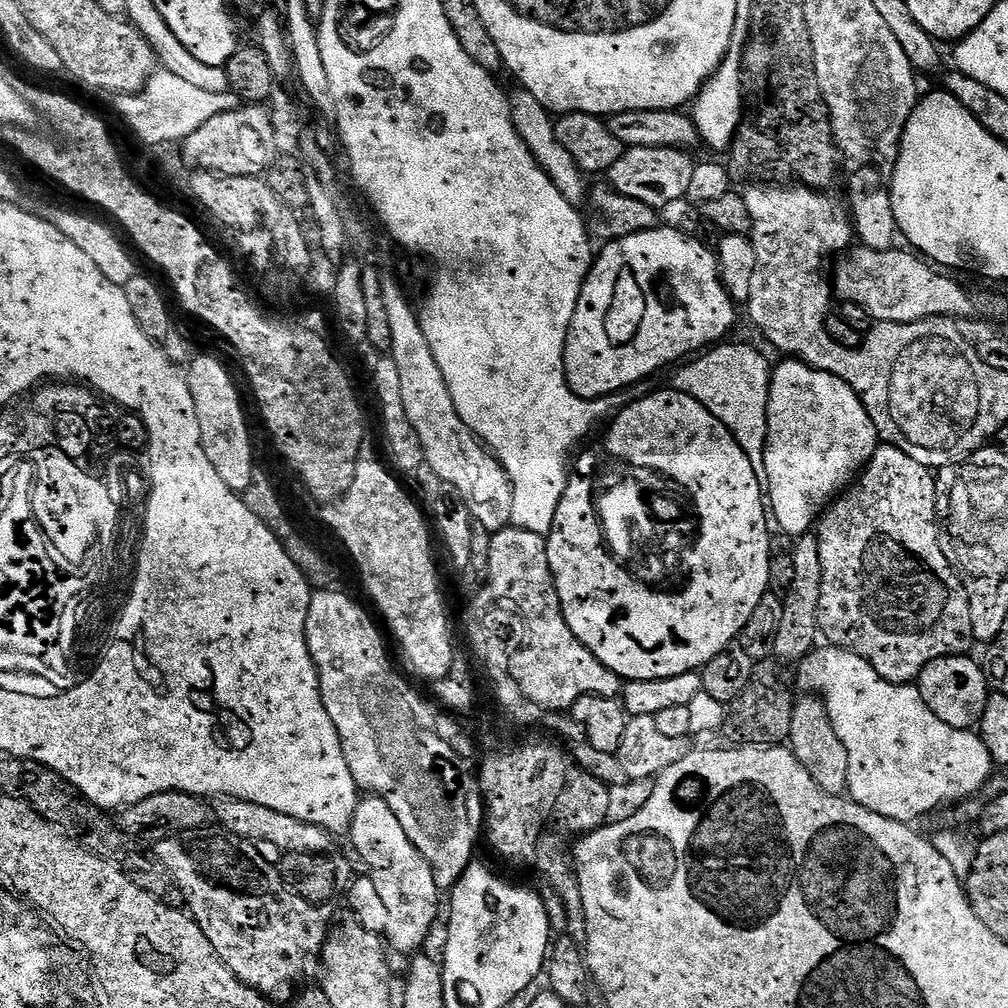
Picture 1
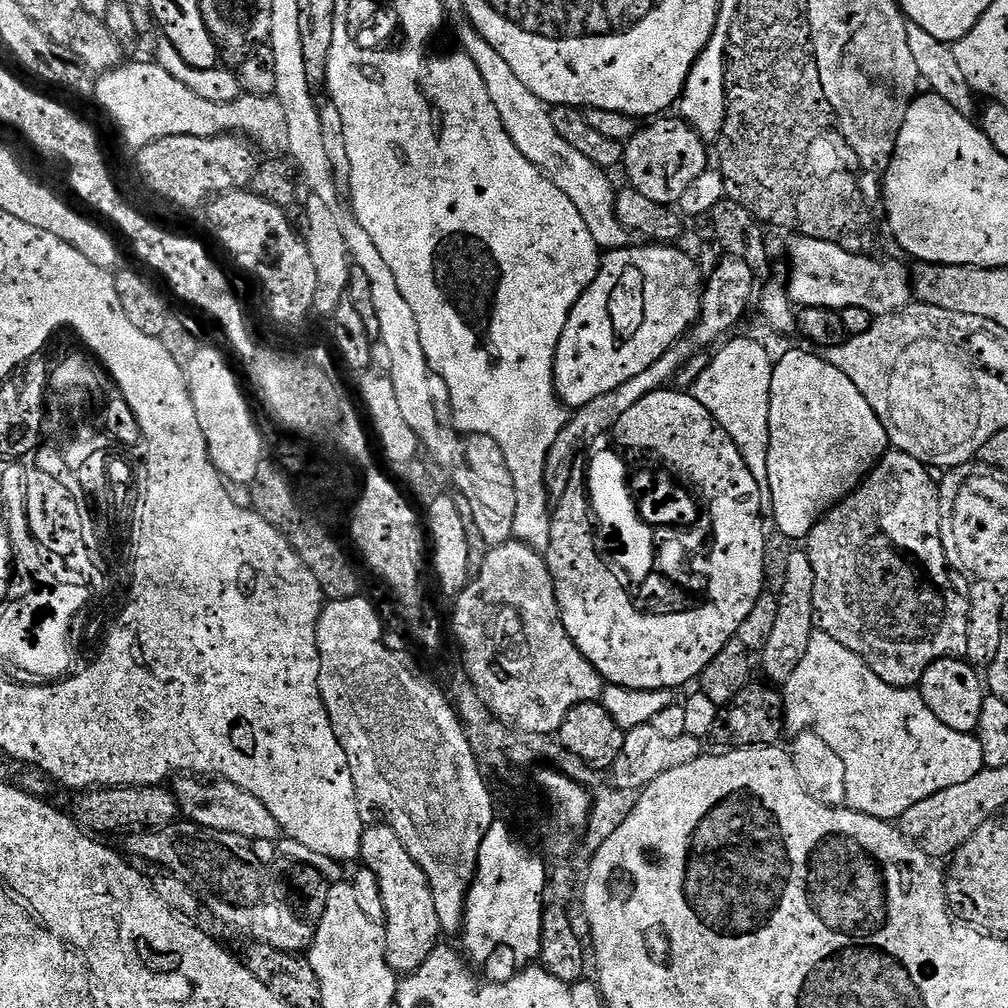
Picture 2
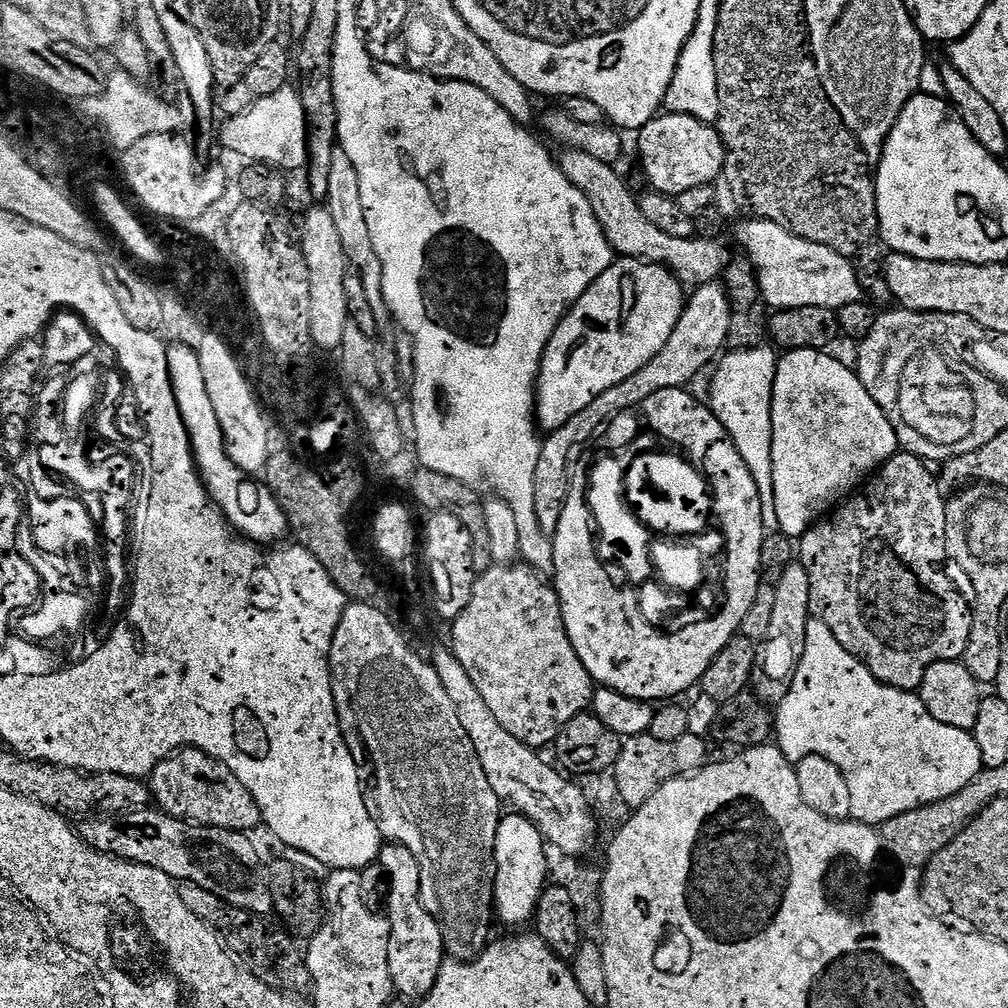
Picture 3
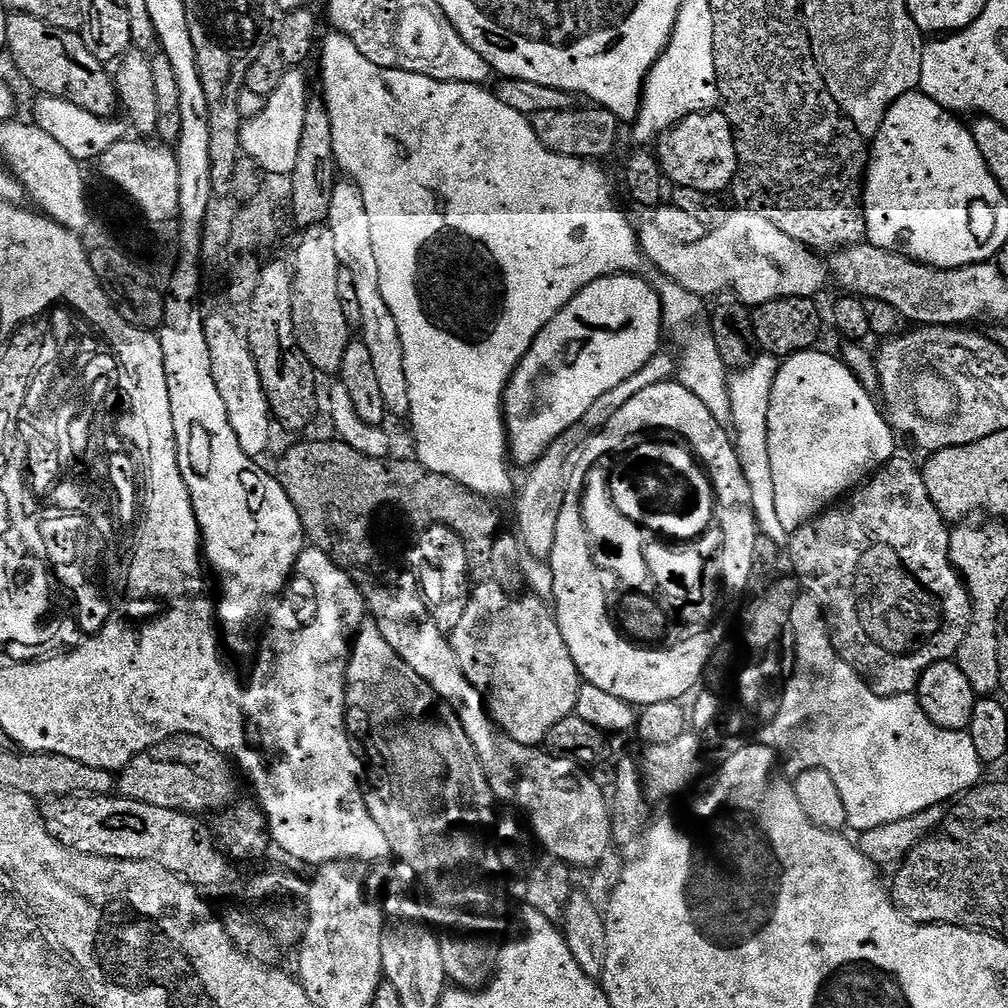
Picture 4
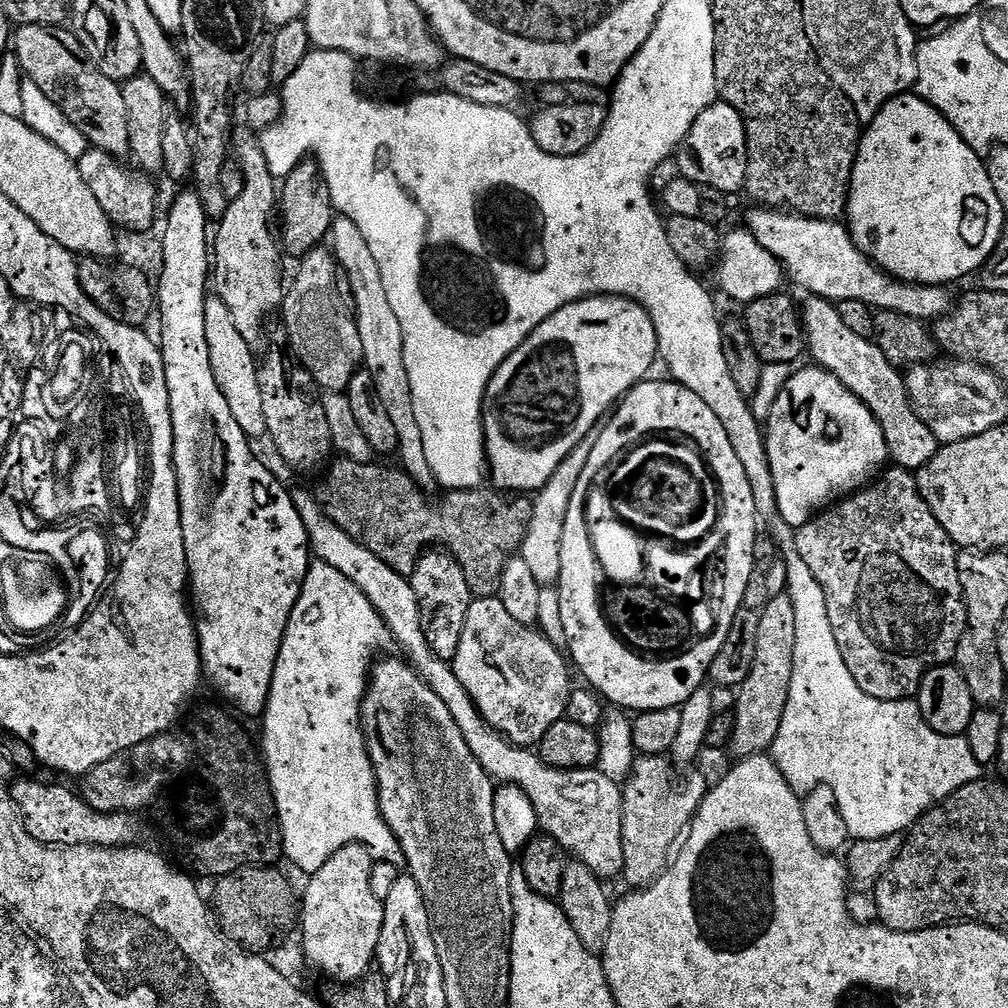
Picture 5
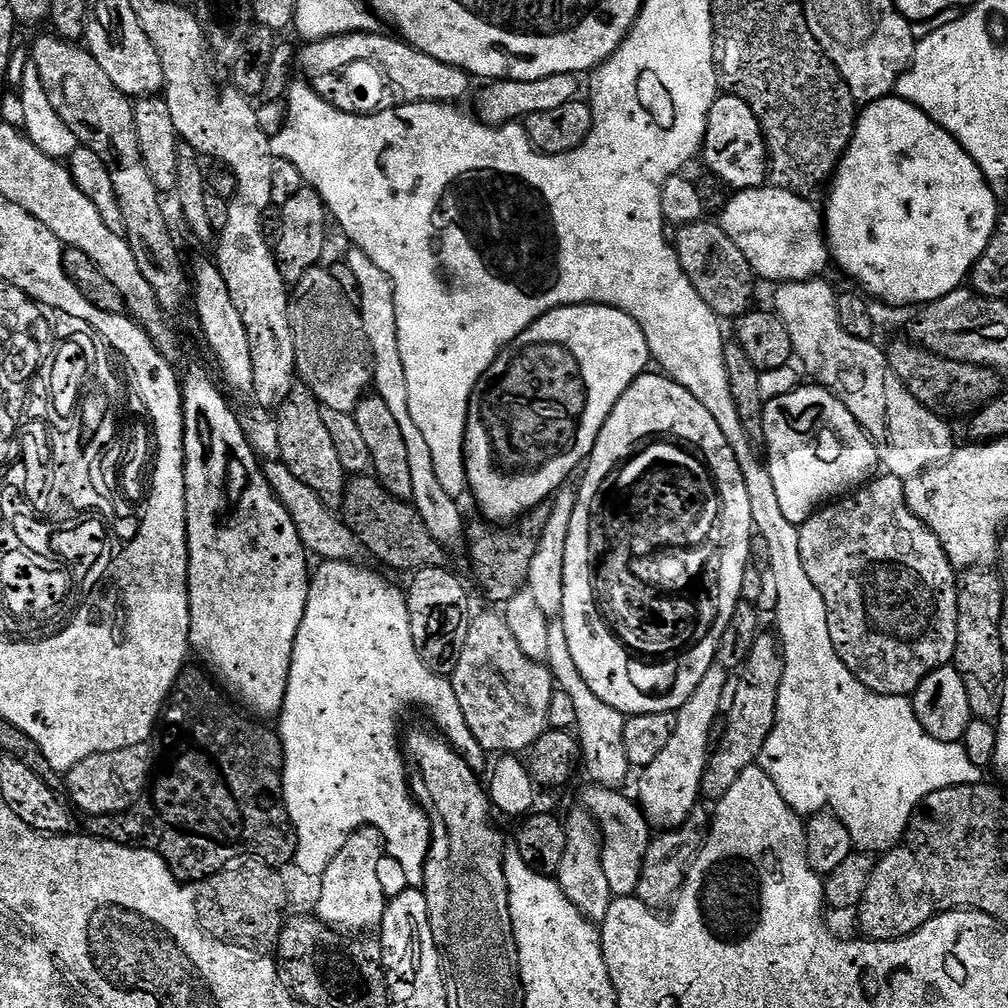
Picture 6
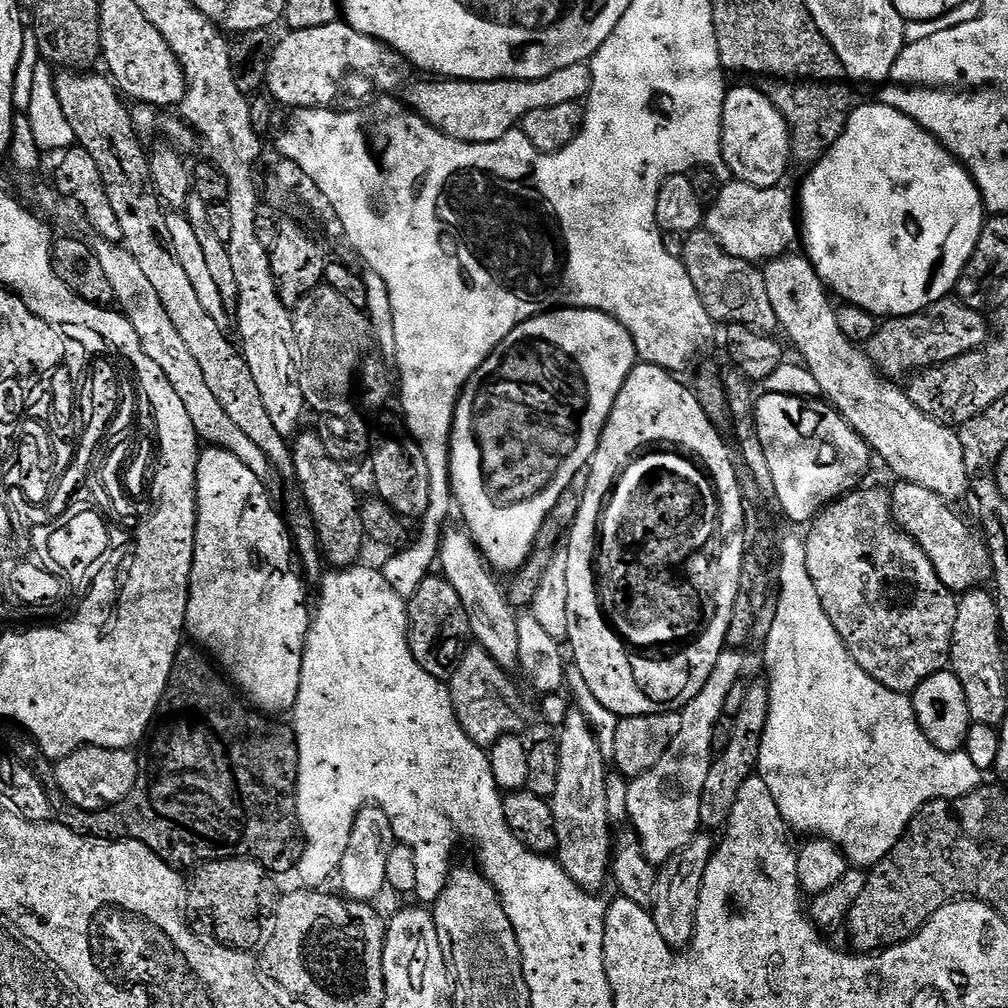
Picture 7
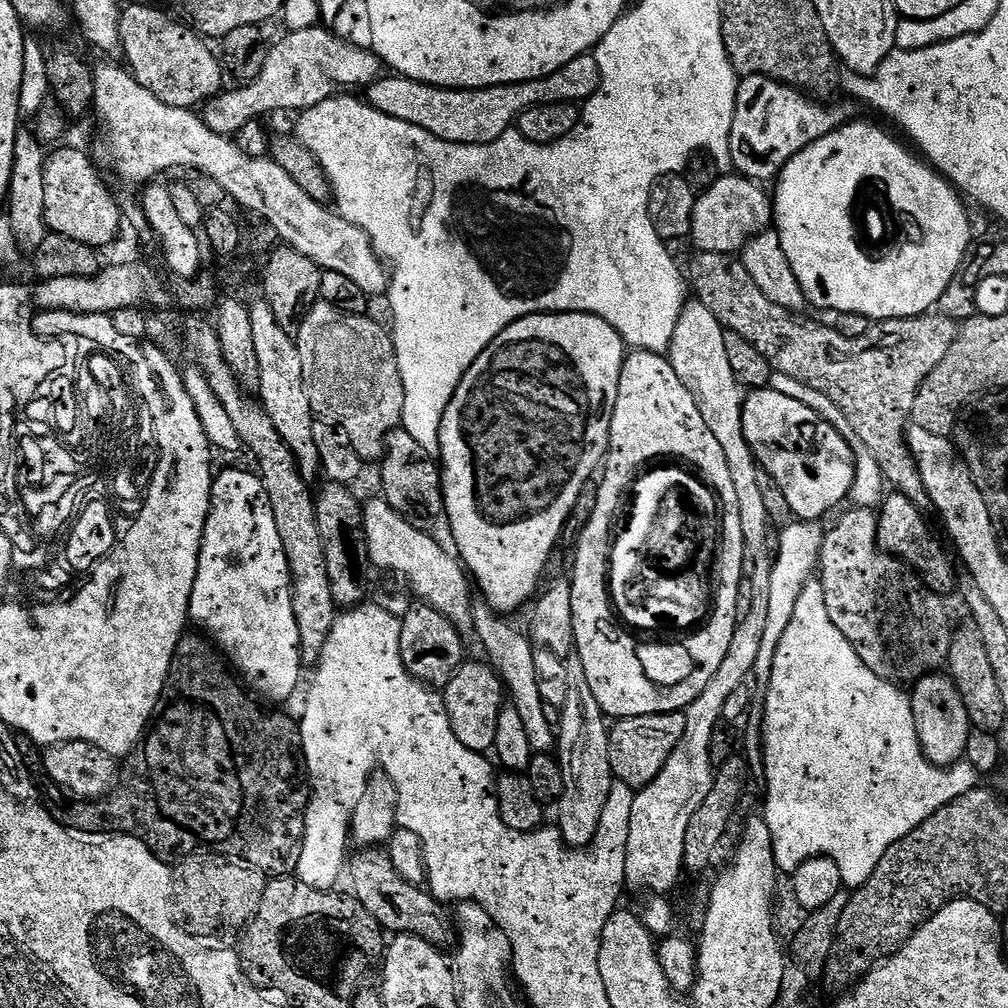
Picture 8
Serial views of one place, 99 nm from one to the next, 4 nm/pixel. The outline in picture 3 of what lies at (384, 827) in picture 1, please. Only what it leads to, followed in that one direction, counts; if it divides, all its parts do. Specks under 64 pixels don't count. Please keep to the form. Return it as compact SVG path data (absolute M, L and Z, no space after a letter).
M388 842L381 847L378 863L384 869L387 883L392 883L389 888L388 885L386 888L386 908L388 904L386 915L392 927L390 930L390 946L388 947L392 987L401 997L409 998L408 996L413 996L413 998L419 998L432 989L440 965L446 959L444 943L442 942L442 930L436 919L428 913L420 901L420 871L414 854L410 854L410 850L406 850L406 846Z

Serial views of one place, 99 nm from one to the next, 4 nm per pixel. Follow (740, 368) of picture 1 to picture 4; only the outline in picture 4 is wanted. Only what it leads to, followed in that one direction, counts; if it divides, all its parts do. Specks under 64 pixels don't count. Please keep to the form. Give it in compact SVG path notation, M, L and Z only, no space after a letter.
M767 354L757 355L753 364L746 368L739 369L731 377L728 385L730 394L730 404L732 406L732 425L734 427L734 438L736 453L740 459L742 470L746 474L746 482L750 486L750 496L752 498L752 512L756 516L756 527L759 535L772 539L773 542L787 545L790 534L782 527L782 522L778 518L778 509L774 503L774 473L770 471L770 450L768 449L768 419L770 418L770 394L774 390L774 378L778 378L782 360L778 356Z

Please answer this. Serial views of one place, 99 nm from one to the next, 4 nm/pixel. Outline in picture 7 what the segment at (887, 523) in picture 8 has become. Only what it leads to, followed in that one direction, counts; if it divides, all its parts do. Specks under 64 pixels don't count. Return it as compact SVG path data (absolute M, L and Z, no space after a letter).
M905 480L896 482L894 486L891 485L890 495L892 497L894 522L903 532L908 532L910 538L914 538L914 542L918 542L918 546L922 546L922 550L926 554L926 558L930 558L938 578L942 578L942 586L946 586L951 592L963 594L971 592L974 588L987 585L987 580L989 583L993 579L992 559L988 553L988 545L983 535L975 527L972 529L952 509L955 507L949 501L944 500L938 494L934 494L934 490L926 490L926 486L918 486L914 482L906 482Z

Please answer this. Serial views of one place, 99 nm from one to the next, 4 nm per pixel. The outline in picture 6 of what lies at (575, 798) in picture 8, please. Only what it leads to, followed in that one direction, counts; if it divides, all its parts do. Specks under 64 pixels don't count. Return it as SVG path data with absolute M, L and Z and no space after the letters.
M577 810L568 818L565 817L564 830L564 852L554 878L566 898L578 907L579 912L584 917L595 924L603 923L614 897L606 879L605 870L602 868L600 840L595 821L587 812Z

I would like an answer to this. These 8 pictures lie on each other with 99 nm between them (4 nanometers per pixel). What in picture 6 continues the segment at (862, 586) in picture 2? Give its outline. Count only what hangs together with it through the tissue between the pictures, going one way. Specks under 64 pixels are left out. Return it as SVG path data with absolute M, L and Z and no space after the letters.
M877 475L864 487L821 507L799 529L802 566L826 602L834 650L862 686L880 696L911 697L930 673L953 663L958 642L958 572L946 558L942 542L906 506L901 477Z

